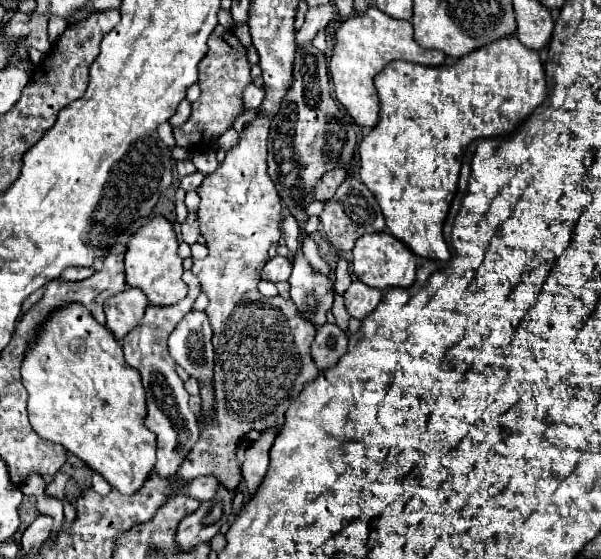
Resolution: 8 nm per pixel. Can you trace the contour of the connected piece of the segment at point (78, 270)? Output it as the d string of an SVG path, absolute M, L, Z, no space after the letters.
M70 267L60 277L66 281L82 281L82 279L88 279L90 275L94 275L92 267Z

